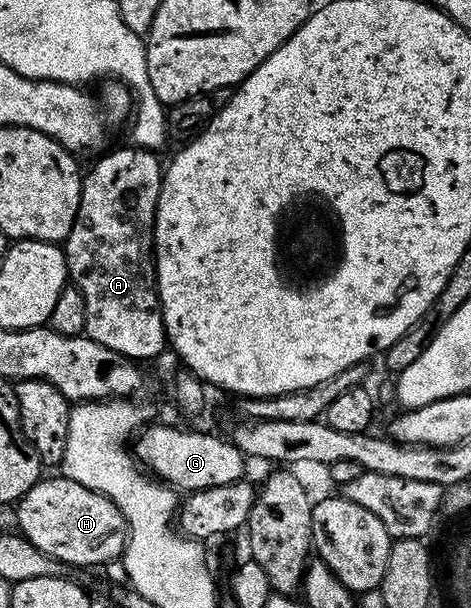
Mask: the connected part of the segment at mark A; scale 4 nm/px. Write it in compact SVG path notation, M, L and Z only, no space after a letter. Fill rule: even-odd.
M129 147L130 149L114 149L107 157L102 157L91 167L82 179L82 194L80 207L76 211L76 219L72 223L72 231L66 236L64 252L66 255L66 271L69 280L84 295L84 311L86 312L85 336L96 343L108 347L119 353L121 357L128 357L135 362L142 363L145 357L154 357L163 348L167 348L166 328L162 322L162 306L158 304L158 286L156 284L156 266L154 263L154 220L156 219L156 203L160 199L160 187L164 172L163 162L158 162L159 154L153 149Z

